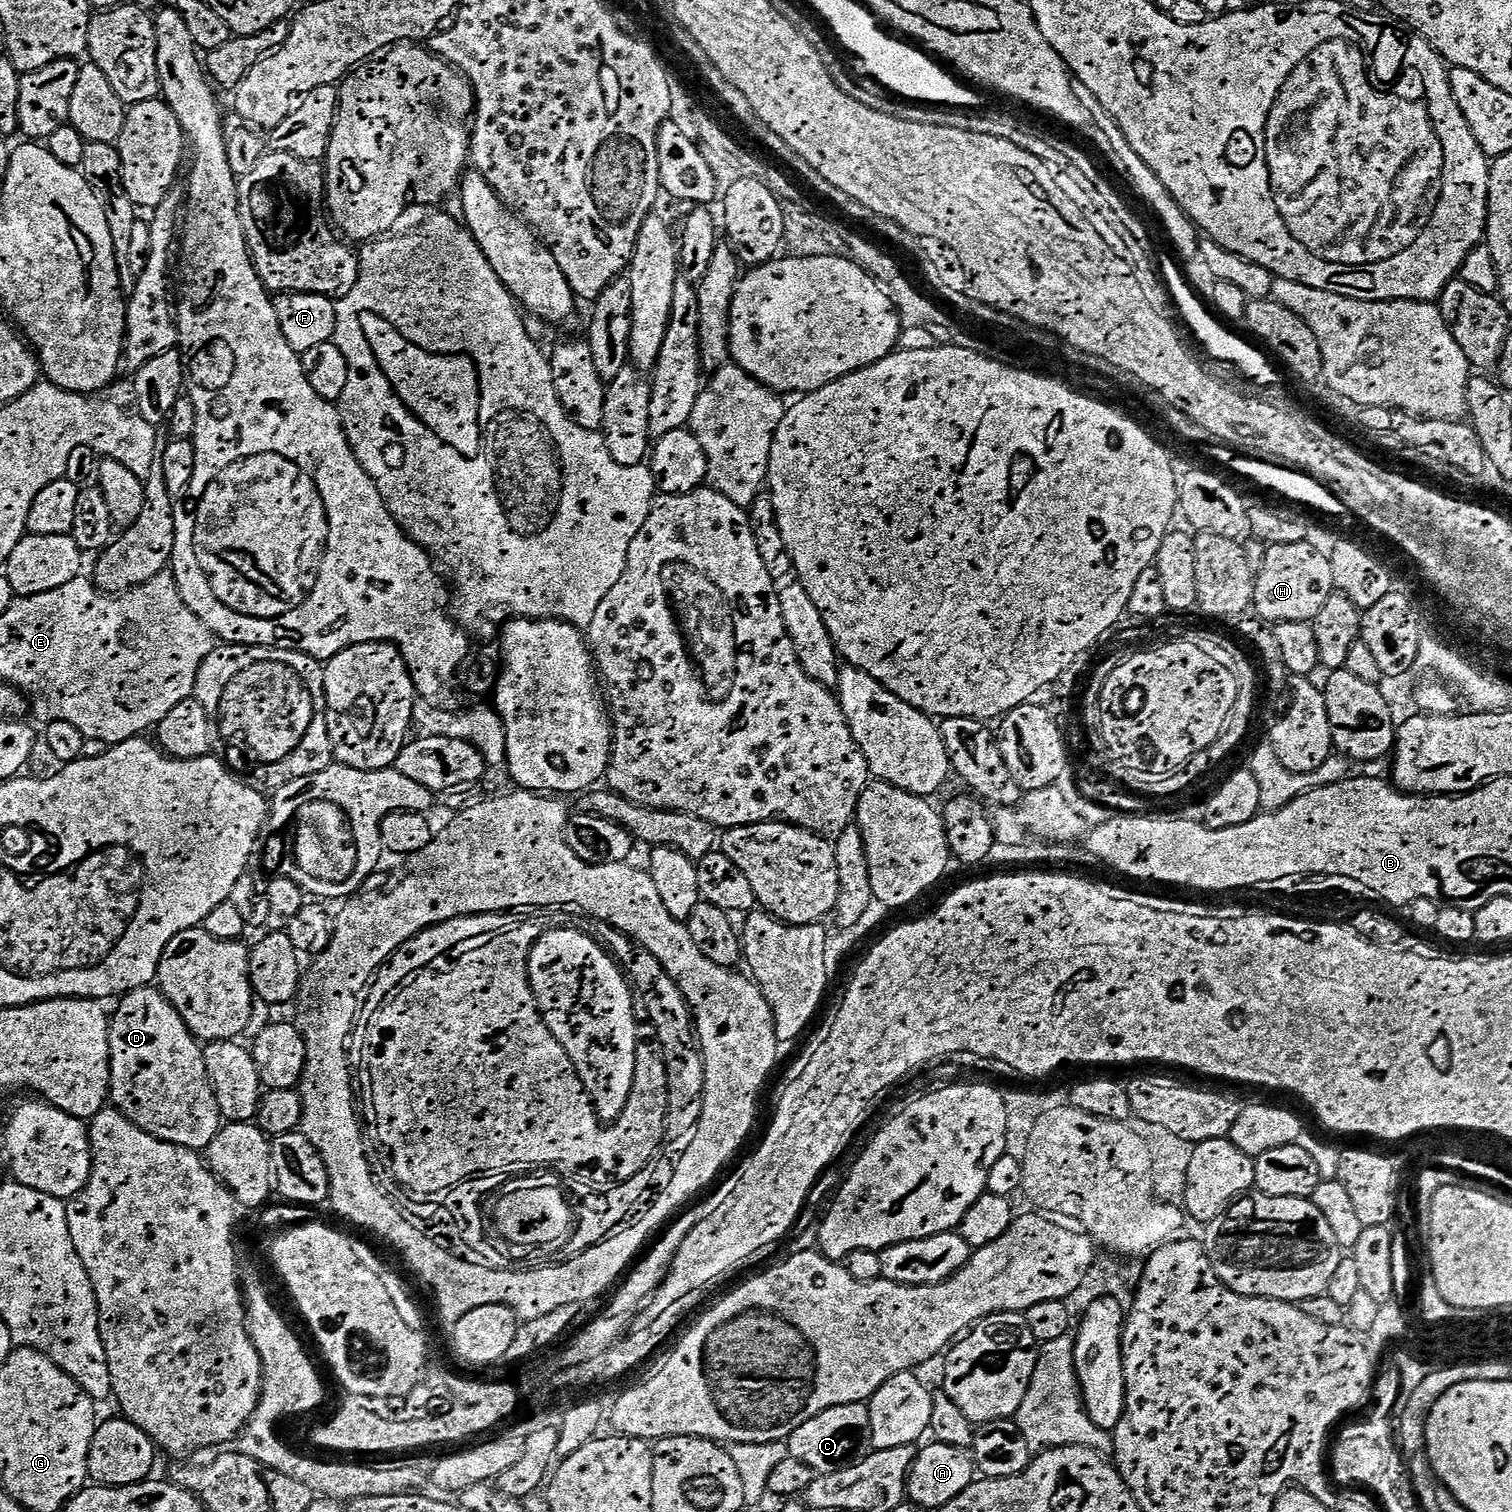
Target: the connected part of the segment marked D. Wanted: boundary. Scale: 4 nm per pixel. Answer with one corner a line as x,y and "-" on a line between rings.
152,986
136,988
133,992
127,993
119,1001
120,1005
113,1011
110,1016
110,1027
108,1029
108,1058
110,1061
110,1100
116,1111
120,1112
131,1124
136,1124
144,1132
149,1132
154,1138
165,1140
171,1144
177,1144
183,1148
193,1150
206,1150
210,1142
219,1134
222,1127
222,1117
220,1107
216,1101
216,1095
212,1089
212,1084
208,1080
208,1071
204,1061
204,1048
201,1041
197,1040
188,1028
184,1025
184,1019
172,1009
172,1004
166,999
163,992

